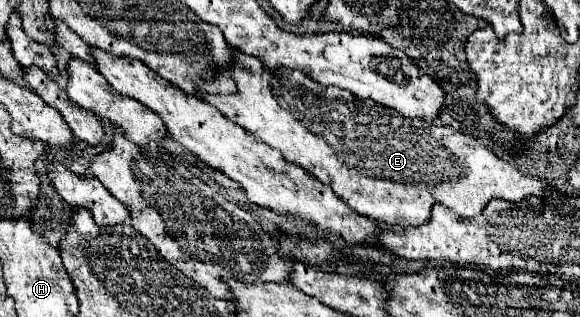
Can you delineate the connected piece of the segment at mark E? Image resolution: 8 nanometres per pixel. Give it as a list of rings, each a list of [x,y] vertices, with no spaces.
[[[237,53],[233,79],[239,89],[237,95],[205,95],[203,99],[217,107],[227,119],[257,135],[269,147],[279,149],[287,161],[301,165],[321,183],[329,181],[331,189],[351,203],[355,211],[363,211],[363,215],[389,225],[429,223],[435,203],[443,203],[459,217],[469,219],[479,215],[491,199],[521,201],[527,195],[541,197],[551,189],[545,179],[521,173],[515,159],[501,155],[505,149],[491,139],[471,137],[449,125],[427,125],[421,119],[407,119],[405,115],[391,111],[391,107],[383,107],[371,99],[361,101],[345,89],[319,87],[319,83],[309,81],[301,71],[283,67],[271,71],[257,57]]]

